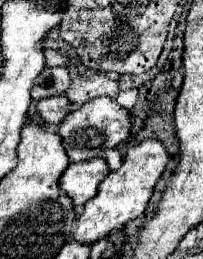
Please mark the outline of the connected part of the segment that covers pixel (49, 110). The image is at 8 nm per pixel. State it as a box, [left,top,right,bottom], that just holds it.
[38,96,70,126]

